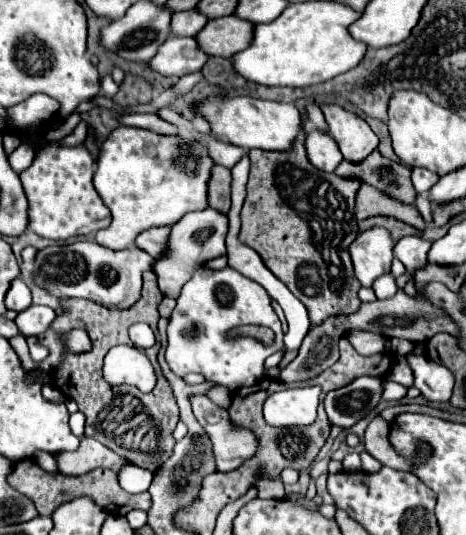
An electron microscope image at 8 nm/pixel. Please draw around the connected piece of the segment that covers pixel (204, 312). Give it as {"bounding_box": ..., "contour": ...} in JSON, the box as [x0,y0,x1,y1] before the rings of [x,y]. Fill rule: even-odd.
{"bounding_box":[165,268,283,390],"contour":[[[231,268],[221,272],[195,272],[185,282],[177,298],[177,306],[171,314],[167,336],[169,346],[165,358],[175,374],[185,376],[189,372],[199,372],[207,380],[231,390],[261,382],[265,358],[283,350],[281,322],[271,308],[269,294],[257,282],[243,278],[237,270]],[[243,324],[271,328],[275,332],[273,346],[263,346],[253,338],[227,340],[227,332]]]}

